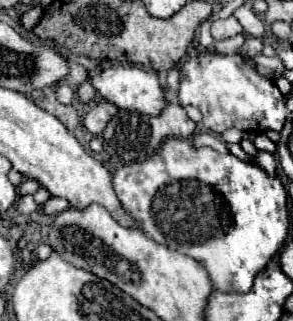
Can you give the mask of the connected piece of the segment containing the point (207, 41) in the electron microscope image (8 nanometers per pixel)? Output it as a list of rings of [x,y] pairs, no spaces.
[[[205,21],[205,23],[199,27],[199,41],[201,41],[201,47],[205,47],[205,51],[215,53],[215,49],[213,49],[213,37],[211,37],[211,33],[209,33],[209,23],[211,23],[211,21]]]

